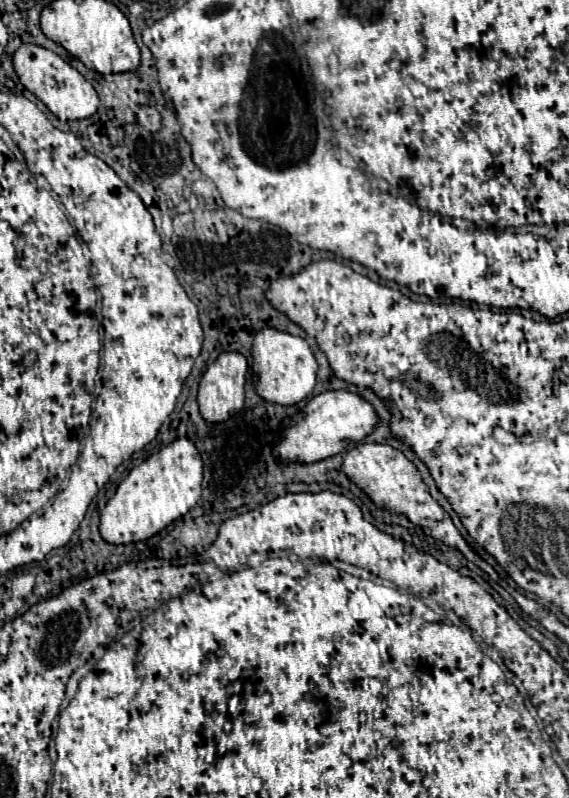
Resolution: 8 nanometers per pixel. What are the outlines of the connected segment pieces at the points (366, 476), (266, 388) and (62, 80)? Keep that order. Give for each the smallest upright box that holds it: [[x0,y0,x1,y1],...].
[[342,443,498,581],[252,327,318,405],[14,45,98,121]]

